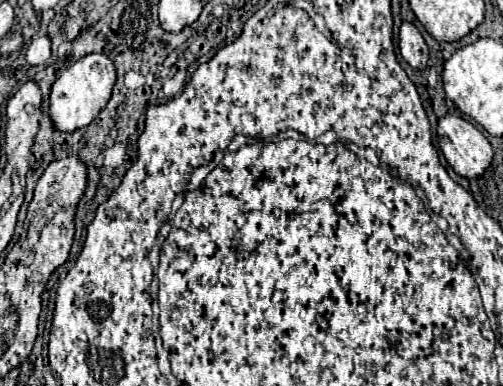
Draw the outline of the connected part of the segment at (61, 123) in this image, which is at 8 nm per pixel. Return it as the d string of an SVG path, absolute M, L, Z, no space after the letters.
M87 54L71 64L51 86L49 94L49 118L59 132L75 132L89 126L99 112L107 106L115 84L115 68L105 54Z

